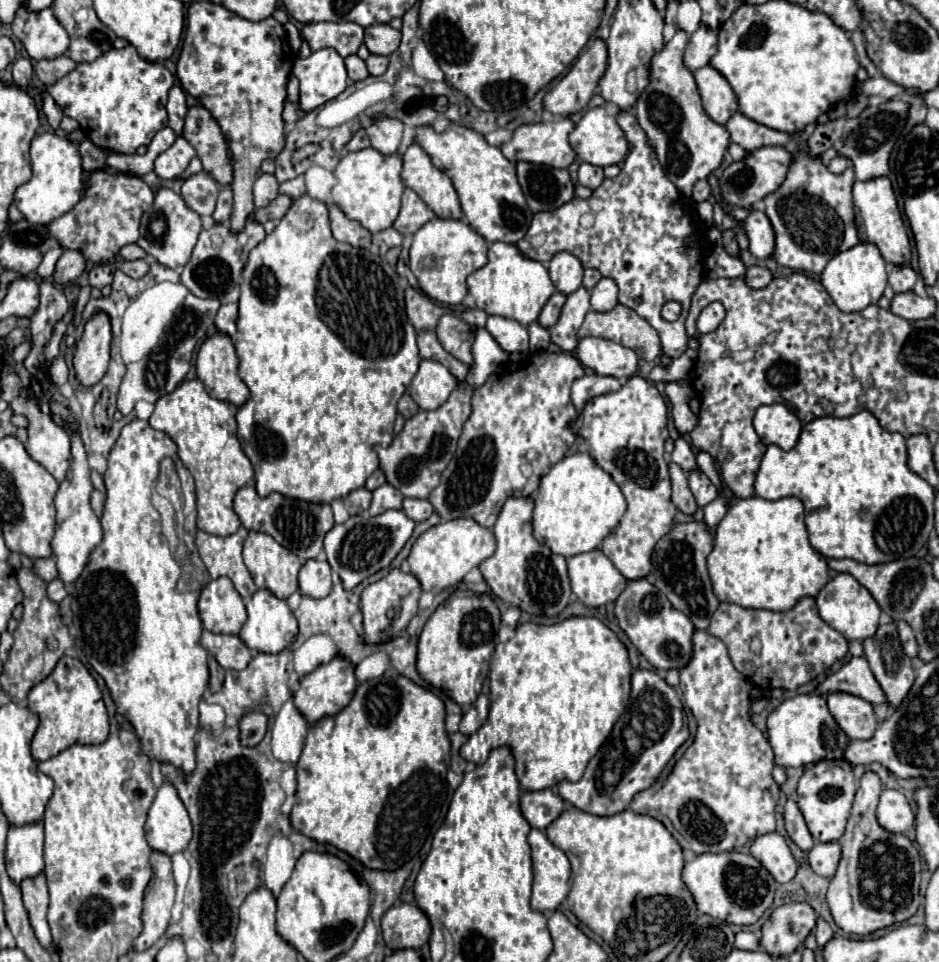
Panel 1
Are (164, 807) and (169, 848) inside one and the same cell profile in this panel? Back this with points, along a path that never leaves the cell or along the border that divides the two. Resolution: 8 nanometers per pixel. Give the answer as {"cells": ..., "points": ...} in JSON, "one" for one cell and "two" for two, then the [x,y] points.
{"cells":"one","points":[[172,818],[175,843]]}

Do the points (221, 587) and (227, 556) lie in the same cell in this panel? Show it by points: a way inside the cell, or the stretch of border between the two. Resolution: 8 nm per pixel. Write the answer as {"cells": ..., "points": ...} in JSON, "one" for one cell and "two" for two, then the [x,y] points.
{"cells":"two","points":[[211,579],[227,576],[234,583],[234,588],[236,588],[238,594],[240,594],[240,596],[244,600],[246,600]]}

